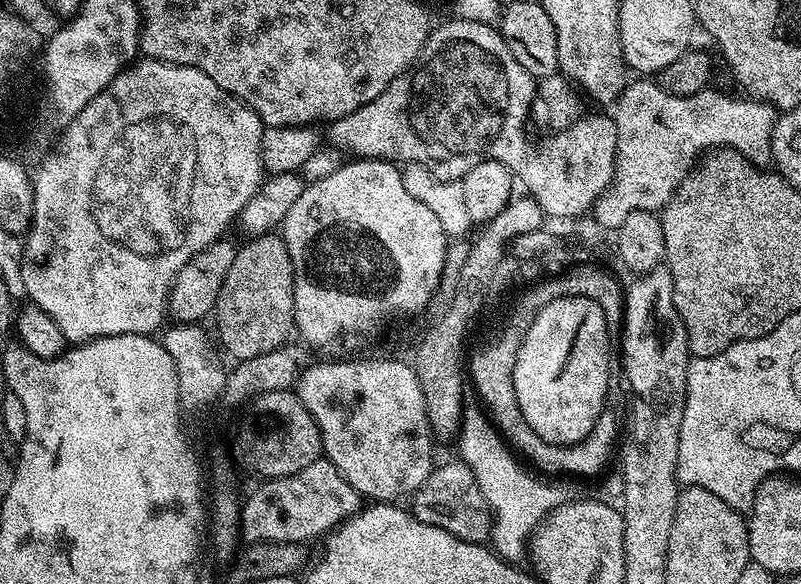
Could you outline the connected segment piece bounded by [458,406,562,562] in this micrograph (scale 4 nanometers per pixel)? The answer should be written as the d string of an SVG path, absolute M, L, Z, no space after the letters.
M465 407L460 421L459 459L474 474L492 512L491 547L505 560L520 562L516 560L523 556L525 559L526 545L532 533L548 517L548 513L562 503L562 496L554 485L543 484L542 481L535 480L540 478L533 475L527 467L520 468L521 461L510 451L509 445L496 431L492 421L479 407L476 408Z

